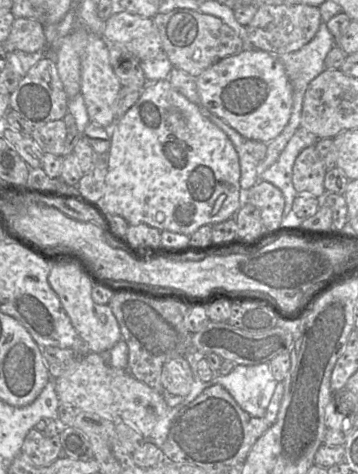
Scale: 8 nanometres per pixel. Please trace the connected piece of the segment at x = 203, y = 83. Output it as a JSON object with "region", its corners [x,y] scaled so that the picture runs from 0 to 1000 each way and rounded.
{"region":[[[679,103],[631,120],[547,165],[564,222],[690,295],[751,302],[802,264],[816,234],[816,179],[777,116]]]}

